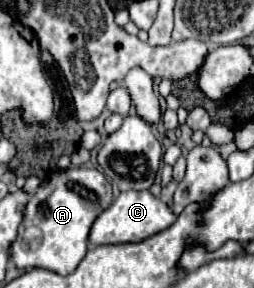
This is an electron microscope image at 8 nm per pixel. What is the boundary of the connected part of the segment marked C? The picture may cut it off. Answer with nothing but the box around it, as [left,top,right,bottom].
[89,191,175,245]

